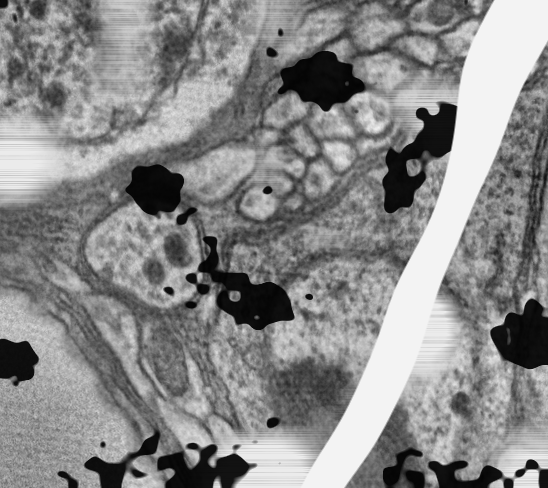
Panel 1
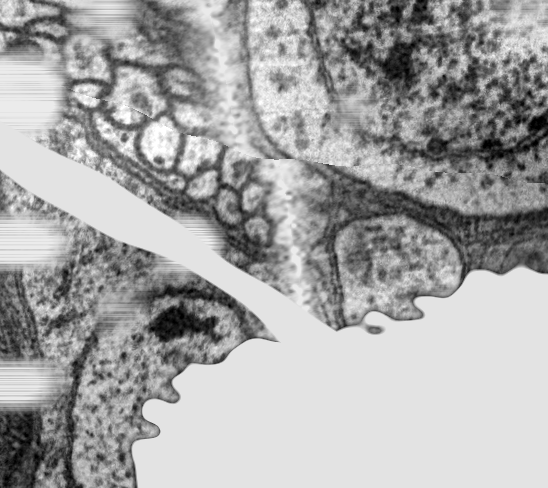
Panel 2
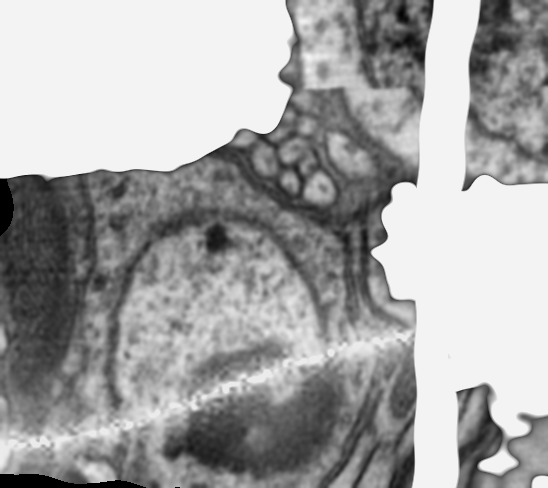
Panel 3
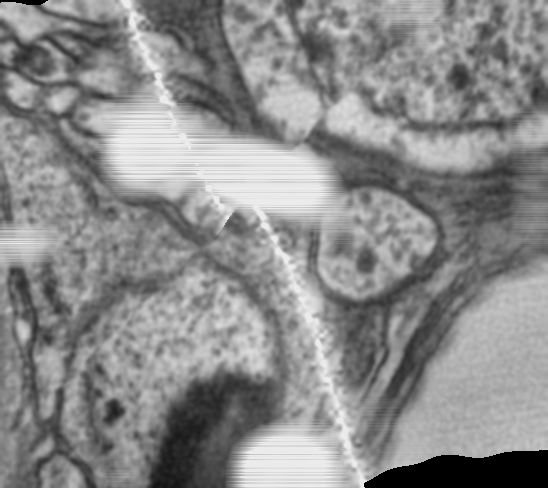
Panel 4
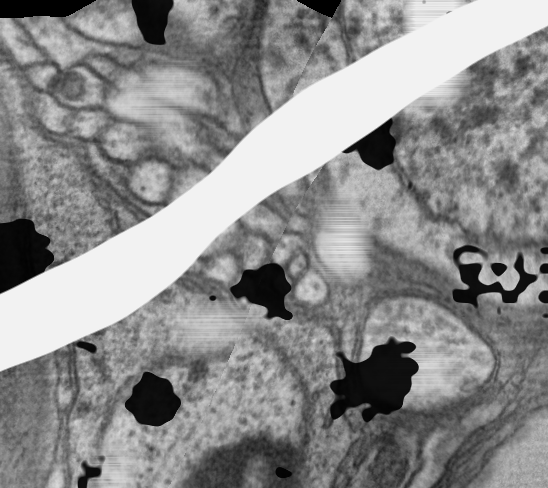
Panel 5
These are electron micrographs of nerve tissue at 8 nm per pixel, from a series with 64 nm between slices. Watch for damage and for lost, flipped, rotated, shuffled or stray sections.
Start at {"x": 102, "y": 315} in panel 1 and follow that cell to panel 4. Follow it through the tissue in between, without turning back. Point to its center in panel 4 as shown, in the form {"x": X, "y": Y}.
{"x": 406, "y": 316}

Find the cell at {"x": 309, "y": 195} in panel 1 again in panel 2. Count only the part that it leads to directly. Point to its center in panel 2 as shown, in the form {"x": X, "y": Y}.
{"x": 227, "y": 204}

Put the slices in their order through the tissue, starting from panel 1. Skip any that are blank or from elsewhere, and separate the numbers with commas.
1, 4, 5, 3, 2

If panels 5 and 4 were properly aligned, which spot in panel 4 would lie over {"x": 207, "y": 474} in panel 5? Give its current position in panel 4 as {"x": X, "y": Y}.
{"x": 184, "y": 407}

